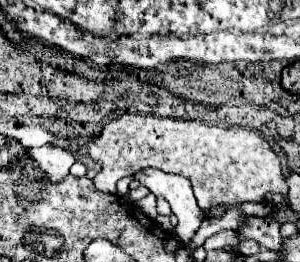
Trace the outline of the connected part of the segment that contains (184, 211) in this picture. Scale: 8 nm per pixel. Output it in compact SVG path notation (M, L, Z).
M157 168L139 170L133 174L133 178L141 186L149 188L155 196L163 196L171 204L171 210L179 218L179 226L173 230L173 234L183 246L187 246L205 218L205 214L195 202L189 180L177 174L167 174Z

